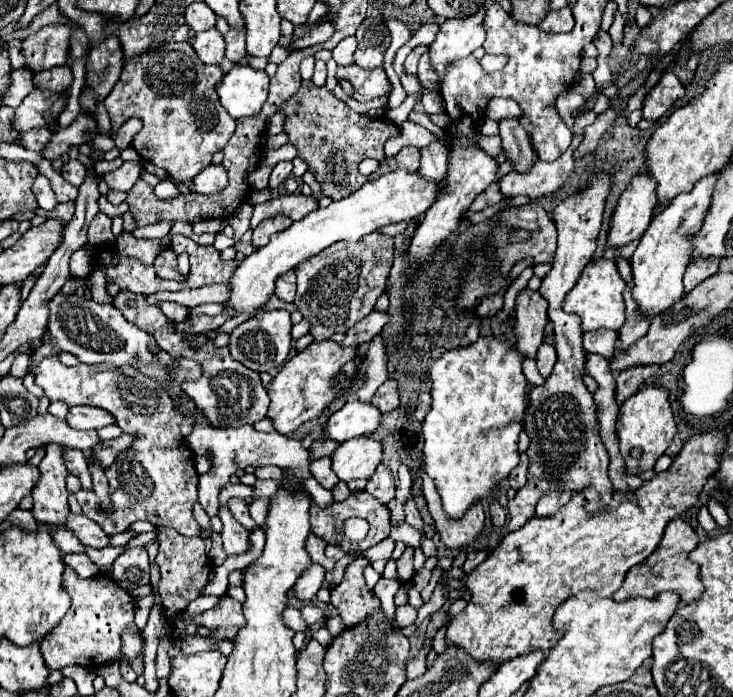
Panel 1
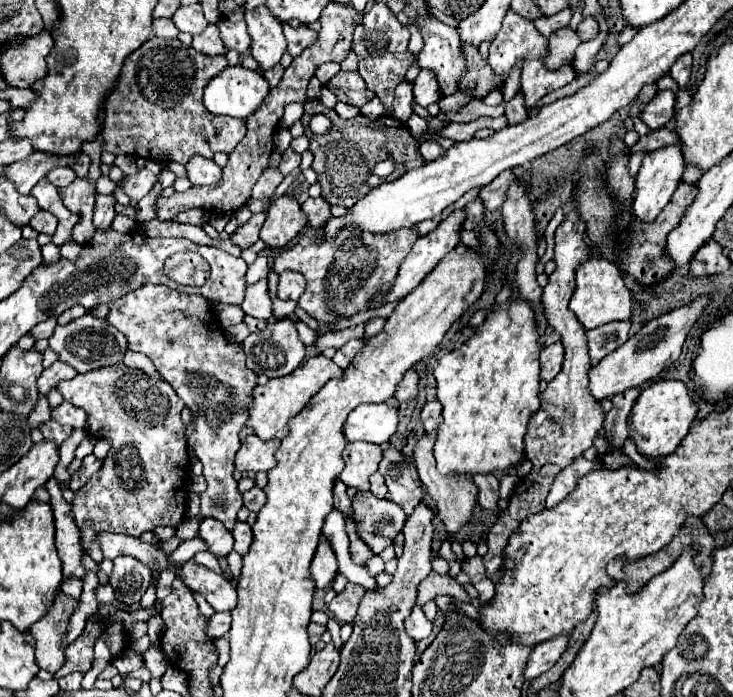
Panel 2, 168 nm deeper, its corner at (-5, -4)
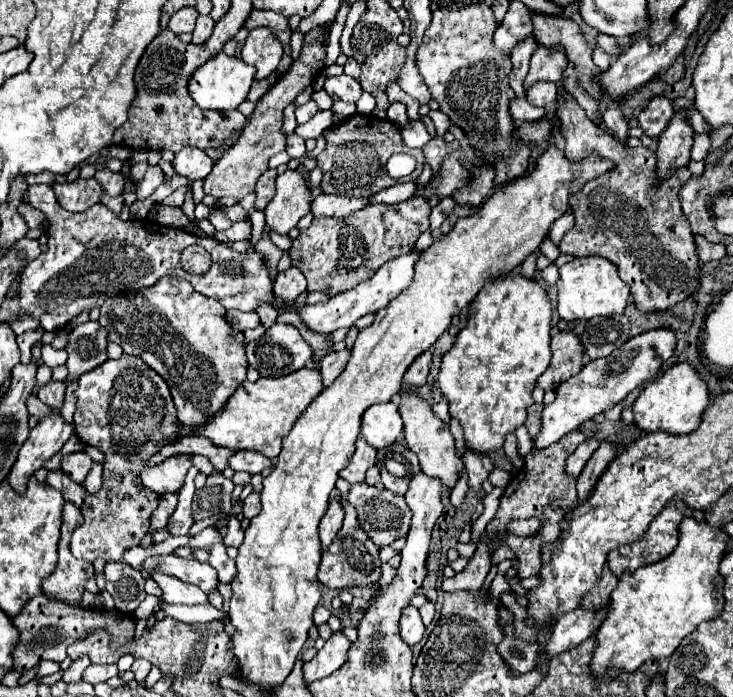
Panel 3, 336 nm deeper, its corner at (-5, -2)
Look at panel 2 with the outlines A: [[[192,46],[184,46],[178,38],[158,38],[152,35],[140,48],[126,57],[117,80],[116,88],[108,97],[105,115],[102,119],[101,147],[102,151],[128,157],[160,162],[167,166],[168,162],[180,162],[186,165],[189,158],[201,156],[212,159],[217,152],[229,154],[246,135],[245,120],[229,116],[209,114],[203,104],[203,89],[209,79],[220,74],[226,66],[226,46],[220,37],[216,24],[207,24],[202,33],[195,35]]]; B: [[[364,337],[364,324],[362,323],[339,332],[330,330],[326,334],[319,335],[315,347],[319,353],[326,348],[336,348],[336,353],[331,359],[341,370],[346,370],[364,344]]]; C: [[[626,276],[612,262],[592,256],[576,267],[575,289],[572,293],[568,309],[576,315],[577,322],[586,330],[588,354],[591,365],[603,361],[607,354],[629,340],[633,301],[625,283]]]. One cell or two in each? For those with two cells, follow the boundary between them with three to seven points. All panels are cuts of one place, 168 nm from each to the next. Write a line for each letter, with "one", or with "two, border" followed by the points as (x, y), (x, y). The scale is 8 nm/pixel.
A: two, border (191, 47), (207, 55), (221, 53), (224, 55)
B: two, border (363, 338), (349, 339), (336, 349)
C: two, border (628, 321), (626, 319), (612, 320), (586, 330)

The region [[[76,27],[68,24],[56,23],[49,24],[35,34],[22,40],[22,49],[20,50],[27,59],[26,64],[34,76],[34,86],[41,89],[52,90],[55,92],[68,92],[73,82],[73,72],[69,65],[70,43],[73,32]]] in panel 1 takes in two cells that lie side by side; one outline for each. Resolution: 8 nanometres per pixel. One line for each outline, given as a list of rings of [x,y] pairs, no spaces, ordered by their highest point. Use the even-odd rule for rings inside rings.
[[[49,24],[22,40],[20,51],[27,59],[26,67],[37,73],[68,63],[71,60],[70,43],[75,29],[68,24]]]
[[[69,62],[60,66],[54,66],[49,70],[35,73],[34,86],[41,89],[55,92],[68,92],[73,82],[73,72],[71,72]]]

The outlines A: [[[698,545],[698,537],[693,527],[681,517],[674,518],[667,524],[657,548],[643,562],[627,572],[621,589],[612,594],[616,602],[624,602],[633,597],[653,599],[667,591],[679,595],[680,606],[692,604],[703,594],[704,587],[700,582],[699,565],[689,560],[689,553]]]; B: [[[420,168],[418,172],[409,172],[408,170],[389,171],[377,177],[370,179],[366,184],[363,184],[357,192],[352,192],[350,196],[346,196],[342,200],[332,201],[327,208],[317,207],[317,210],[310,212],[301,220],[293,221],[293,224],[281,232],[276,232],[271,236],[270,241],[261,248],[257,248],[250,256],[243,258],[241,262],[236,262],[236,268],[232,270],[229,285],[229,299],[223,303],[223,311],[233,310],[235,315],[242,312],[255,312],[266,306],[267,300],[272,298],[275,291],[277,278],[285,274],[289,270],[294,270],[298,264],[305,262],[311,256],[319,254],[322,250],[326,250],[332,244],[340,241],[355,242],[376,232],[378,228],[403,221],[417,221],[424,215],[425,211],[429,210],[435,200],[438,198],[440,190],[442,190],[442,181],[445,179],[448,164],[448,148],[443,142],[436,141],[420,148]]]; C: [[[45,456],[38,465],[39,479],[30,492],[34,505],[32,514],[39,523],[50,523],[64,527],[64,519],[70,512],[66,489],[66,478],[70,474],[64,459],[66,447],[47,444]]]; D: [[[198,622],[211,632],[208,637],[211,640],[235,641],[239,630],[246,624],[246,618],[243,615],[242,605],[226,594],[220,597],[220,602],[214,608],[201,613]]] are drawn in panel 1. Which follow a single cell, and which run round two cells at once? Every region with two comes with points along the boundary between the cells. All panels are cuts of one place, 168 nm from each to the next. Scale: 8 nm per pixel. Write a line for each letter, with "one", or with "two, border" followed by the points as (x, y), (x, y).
A: one
B: two, border (417, 173), (436, 184), (441, 183)
C: one
D: one

